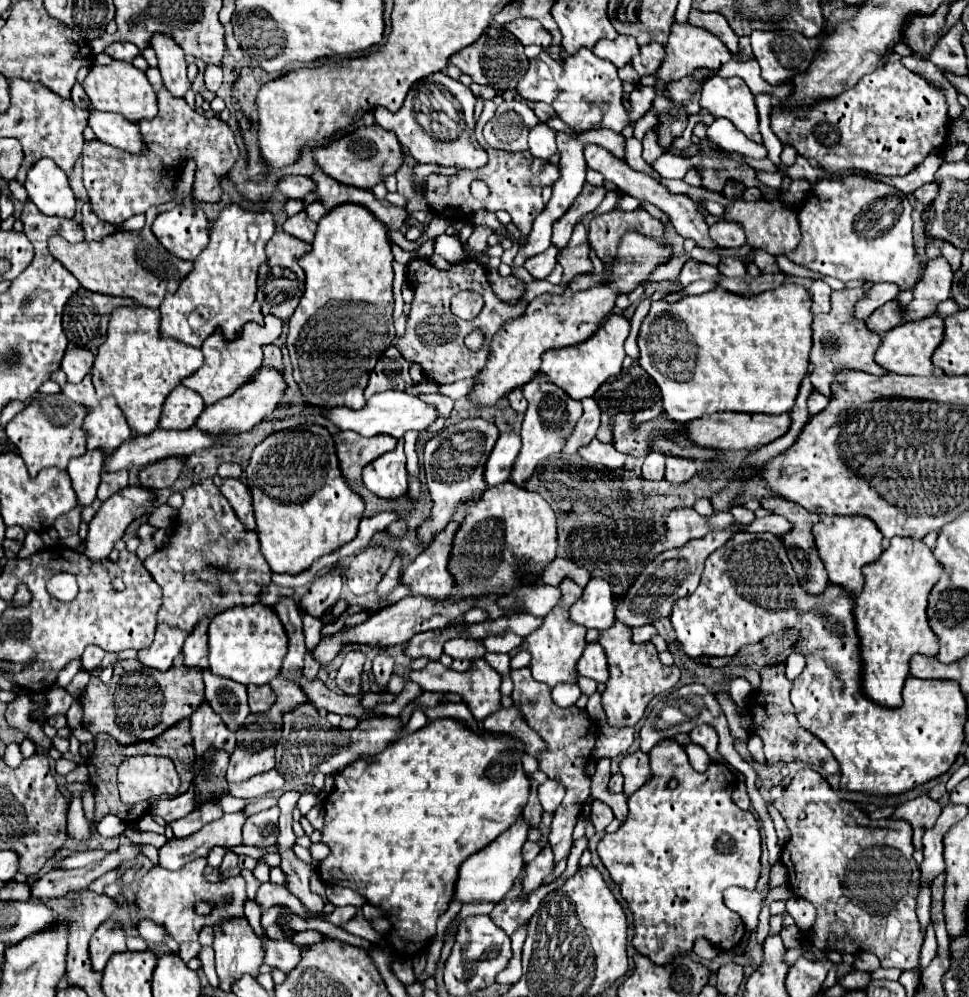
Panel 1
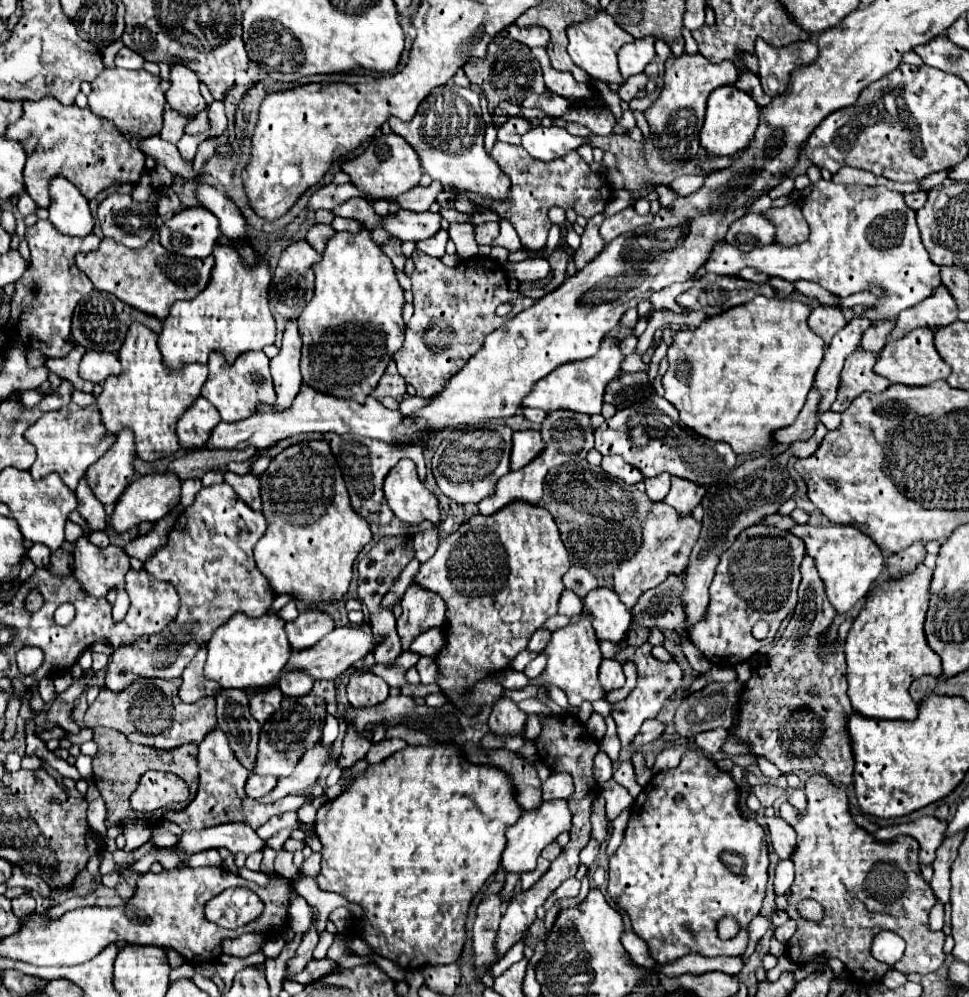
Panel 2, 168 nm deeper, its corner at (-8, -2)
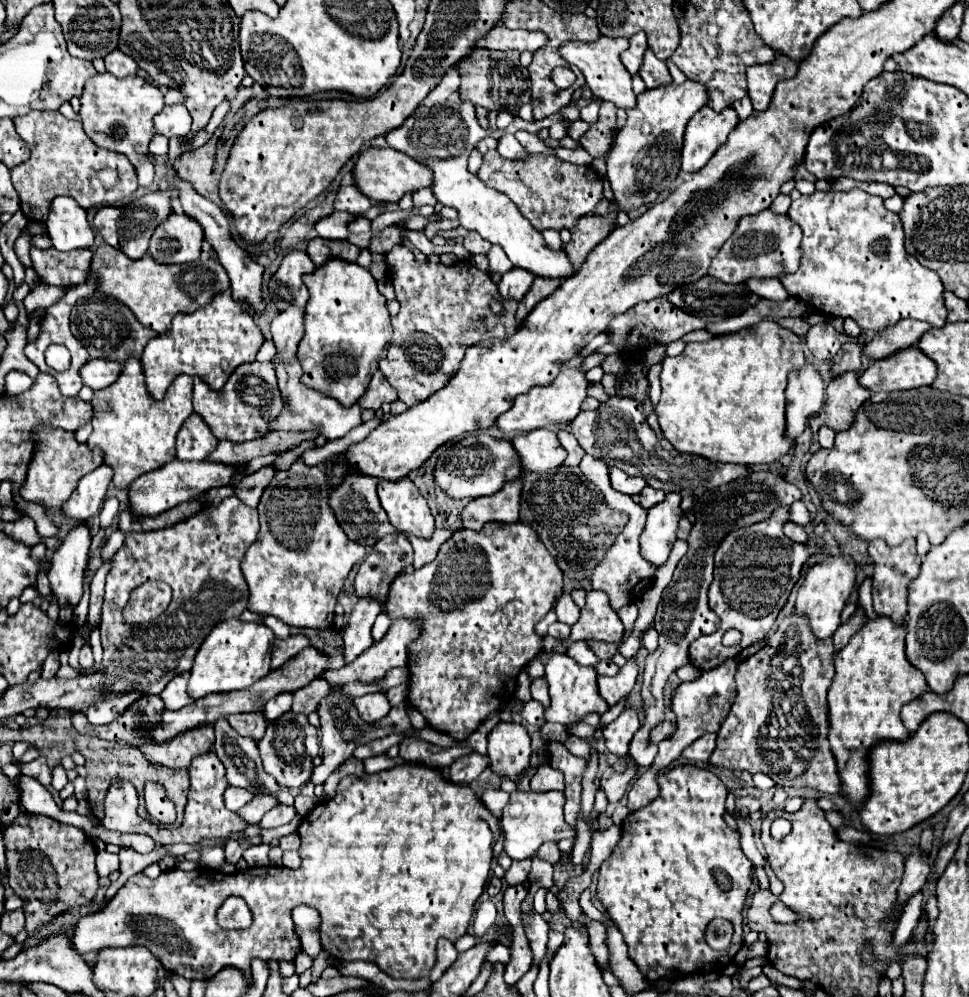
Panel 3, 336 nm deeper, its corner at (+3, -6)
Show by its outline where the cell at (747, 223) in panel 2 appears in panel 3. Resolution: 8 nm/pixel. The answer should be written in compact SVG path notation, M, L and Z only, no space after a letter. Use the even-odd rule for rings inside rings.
M766 208L756 216L744 216L732 234L732 240L724 242L724 248L720 248L712 260L708 274L726 284L744 284L750 278L780 278L784 274L792 274L796 272L802 256L800 240L802 230L788 214L776 214Z

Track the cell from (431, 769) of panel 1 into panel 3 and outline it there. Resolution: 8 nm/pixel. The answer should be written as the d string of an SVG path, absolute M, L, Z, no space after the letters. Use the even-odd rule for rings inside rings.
M404 764L404 766L396 766L396 768L390 768L390 770L384 770L384 772L378 772L378 774L366 774L362 780L354 778L354 776L346 776L340 780L338 784L338 792L332 800L328 802L320 802L300 824L298 828L298 834L302 838L302 846L298 850L300 854L300 868L298 870L290 870L290 868L280 868L280 866L268 866L268 868L246 868L246 870L240 870L240 872L234 872L234 874L222 874L222 872L216 872L216 870L194 870L194 872L182 872L178 868L172 868L172 870L166 870L162 872L156 880L152 878L146 878L144 874L136 874L132 876L126 886L122 886L116 896L110 900L108 906L104 906L100 912L94 912L94 914L88 914L88 916L82 916L78 926L76 926L76 932L74 932L74 938L72 938L72 944L74 948L84 954L84 952L90 952L90 950L102 950L102 948L120 948L120 946L128 946L126 942L130 944L136 944L136 946L146 946L152 954L158 956L158 960L162 962L162 966L172 972L172 974L178 974L178 976L184 976L188 980L208 980L208 978L214 978L222 968L228 968L228 966L234 966L238 968L246 980L252 978L252 972L250 972L250 962L254 958L260 958L264 962L294 962L296 960L296 954L302 950L300 946L300 938L296 934L296 928L294 928L294 922L292 922L292 908L298 906L298 904L312 904L318 912L320 912L320 918L322 918L322 924L320 924L320 944L326 952L330 952L332 958L336 960L346 960L346 962L354 962L354 960L364 960L364 962L372 962L376 964L382 972L386 972L388 976L392 978L422 978L422 976L428 976L434 962L436 962L436 942L438 938L448 938L452 942L456 942L460 936L466 934L468 930L468 922L472 918L472 912L474 912L474 904L476 900L480 898L482 890L484 890L484 884L488 880L488 874L490 874L490 862L492 862L492 846L494 846L494 836L498 836L498 818L494 818L488 808L480 802L480 798L472 792L470 786L456 786L452 782L446 782L438 770L434 768L428 768L428 766L418 766L418 764ZM230 896L240 896L244 898L244 902L248 902L250 906L250 912L252 912L252 918L254 918L254 924L250 928L244 928L244 930L222 930L216 922L216 912L218 908L222 906L222 902Z

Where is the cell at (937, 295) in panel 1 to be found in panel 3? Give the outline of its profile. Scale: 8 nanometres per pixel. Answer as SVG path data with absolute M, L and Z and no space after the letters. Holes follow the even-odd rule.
M900 320L896 326L876 332L874 338L864 346L862 354L870 360L884 360L904 348L918 344L920 336L930 328L930 324L924 324L920 320Z

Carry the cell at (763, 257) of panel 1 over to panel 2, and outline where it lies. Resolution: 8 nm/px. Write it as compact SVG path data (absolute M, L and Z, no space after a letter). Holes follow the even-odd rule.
M857 348L851 356L847 356L847 362L841 372L837 400L835 404L831 404L831 410L843 412L851 404L851 400L861 392L865 390L881 392L891 384L887 378L873 372L875 362L877 362L877 356L861 348Z

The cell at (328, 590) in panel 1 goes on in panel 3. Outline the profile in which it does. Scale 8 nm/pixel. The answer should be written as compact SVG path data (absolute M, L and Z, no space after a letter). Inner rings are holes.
M302 634L290 636L286 640L274 640L274 646L272 646L272 670L278 670L280 666L284 666L290 658L294 658L306 646L308 646L308 638L302 636Z

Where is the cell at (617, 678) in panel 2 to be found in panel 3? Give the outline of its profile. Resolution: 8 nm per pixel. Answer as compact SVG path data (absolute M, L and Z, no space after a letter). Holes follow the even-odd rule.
M628 660L628 664L624 664L616 676L598 676L598 688L600 688L602 698L610 706L628 698L634 688L636 676L638 676L636 660Z

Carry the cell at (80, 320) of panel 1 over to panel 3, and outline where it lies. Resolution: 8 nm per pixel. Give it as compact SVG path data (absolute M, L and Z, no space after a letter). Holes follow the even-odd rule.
M94 292L92 296L78 300L72 310L72 332L82 342L82 346L88 350L90 358L106 358L116 362L126 362L132 354L134 358L142 358L142 350L148 344L148 340L156 338L158 334L150 328L142 326L140 320L134 316L134 312L122 304L120 300L106 296L104 292Z

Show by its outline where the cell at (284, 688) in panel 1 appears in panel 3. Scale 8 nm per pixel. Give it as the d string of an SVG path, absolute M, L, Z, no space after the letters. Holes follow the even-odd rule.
M286 712L286 716L280 716L276 722L272 722L266 728L266 736L258 742L258 748L264 762L264 770L272 774L280 786L300 788L310 780L314 770L312 760L318 756L318 750L320 750L318 730L308 724L304 714Z

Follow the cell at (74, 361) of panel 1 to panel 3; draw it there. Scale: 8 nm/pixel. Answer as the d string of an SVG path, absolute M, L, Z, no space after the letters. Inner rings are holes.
M90 360L80 376L84 380L86 386L90 386L92 390L102 390L110 384L116 382L116 378L122 372L122 364L120 362L112 362L112 360Z

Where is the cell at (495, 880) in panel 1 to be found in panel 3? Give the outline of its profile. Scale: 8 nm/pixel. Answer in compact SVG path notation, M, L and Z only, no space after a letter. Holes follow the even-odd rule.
M514 790L510 794L508 804L504 806L504 814L500 818L500 826L506 834L504 850L514 860L524 860L534 856L534 852L548 840L562 840L562 838L574 838L576 830L564 822L564 794L562 792L522 792Z

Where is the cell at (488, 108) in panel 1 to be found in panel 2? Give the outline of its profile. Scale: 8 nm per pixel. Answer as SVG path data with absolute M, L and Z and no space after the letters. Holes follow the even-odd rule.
M495 142L491 156L501 166L501 170L507 172L507 176L511 180L511 204L507 204L507 201L497 202L482 198L472 192L462 192L462 194L477 202L477 205L492 208L491 210L497 212L501 219L509 220L513 224L513 228L517 230L523 248L539 250L545 246L545 240L547 240L549 228L551 228L547 210L551 206L575 208L577 214L591 218L591 216L603 212L605 204L611 198L611 186L609 186L607 178L593 172L591 166L577 152L569 152L565 158L557 158L553 162L543 162L543 160L531 158L531 154L527 154L521 146Z

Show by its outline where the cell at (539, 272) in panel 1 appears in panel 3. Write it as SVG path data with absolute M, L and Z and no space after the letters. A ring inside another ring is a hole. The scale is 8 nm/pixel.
M512 268L498 282L500 298L502 300L516 300L516 302L520 302L524 298L524 294L528 292L528 288L532 286L532 282L534 282L534 278L532 278L530 272L522 270L522 268Z

